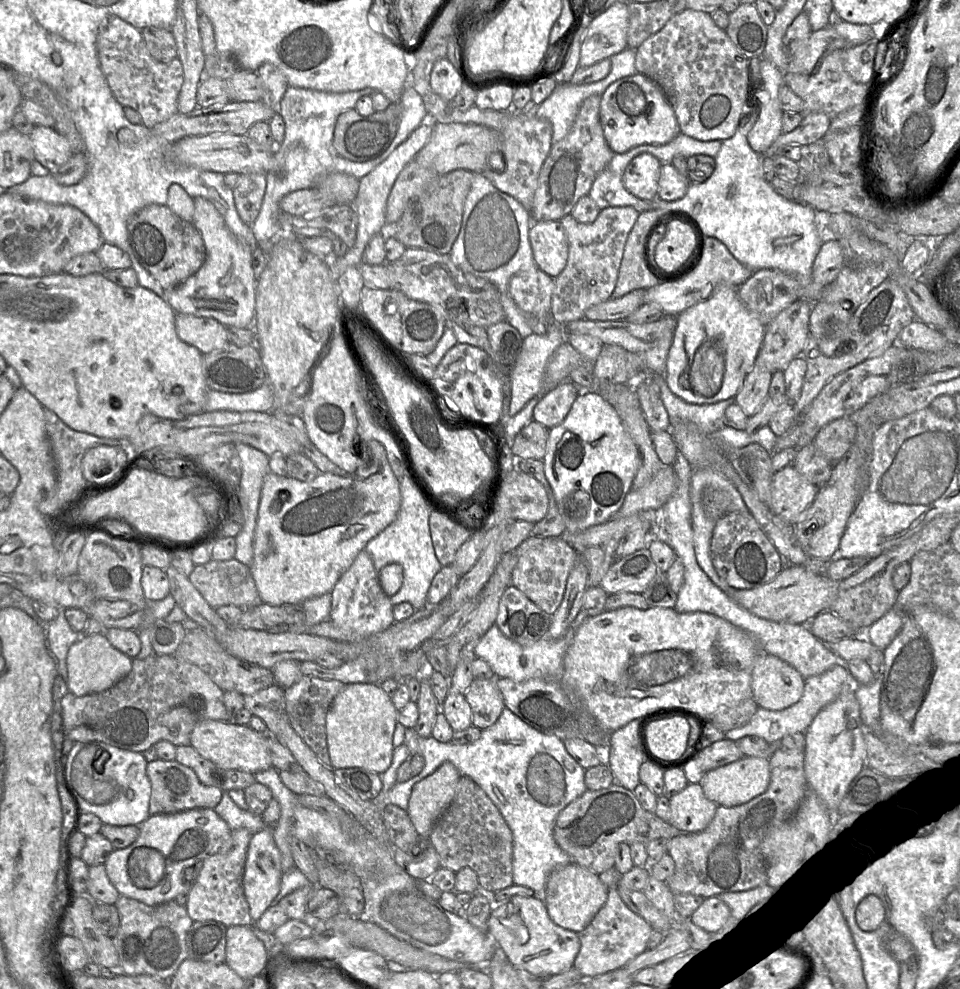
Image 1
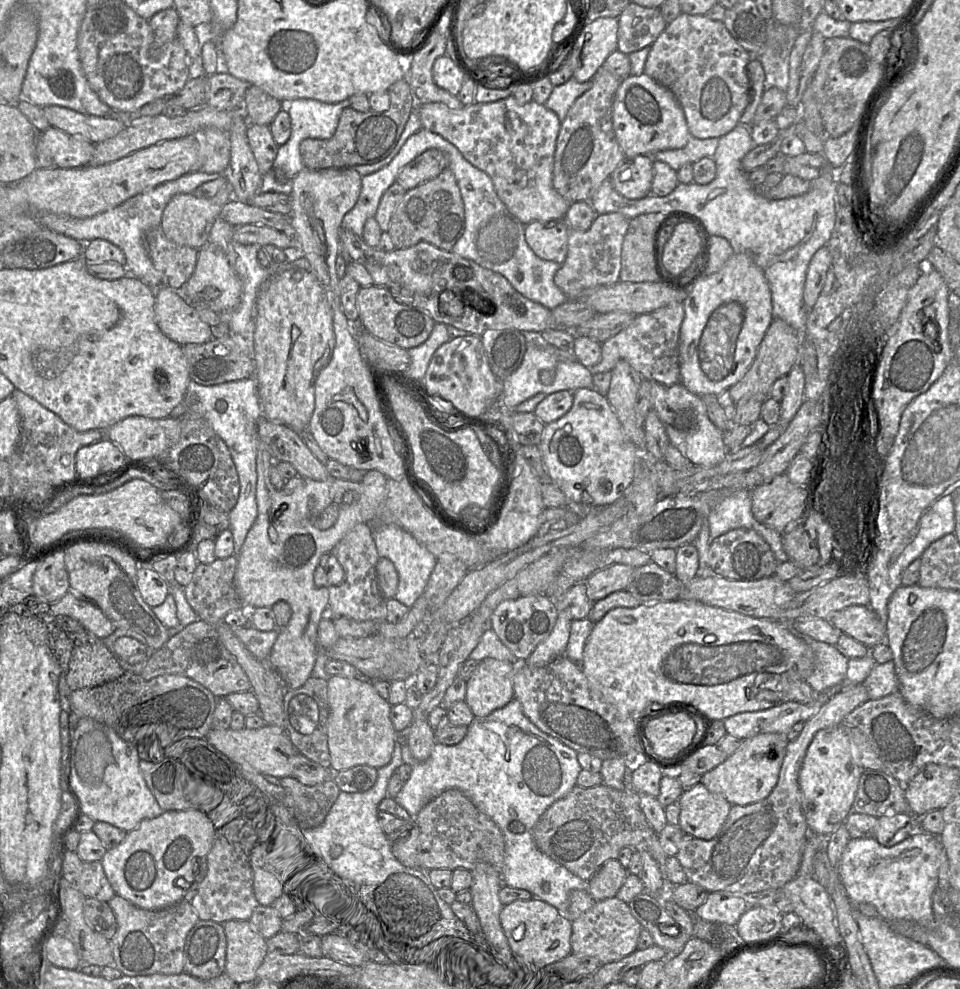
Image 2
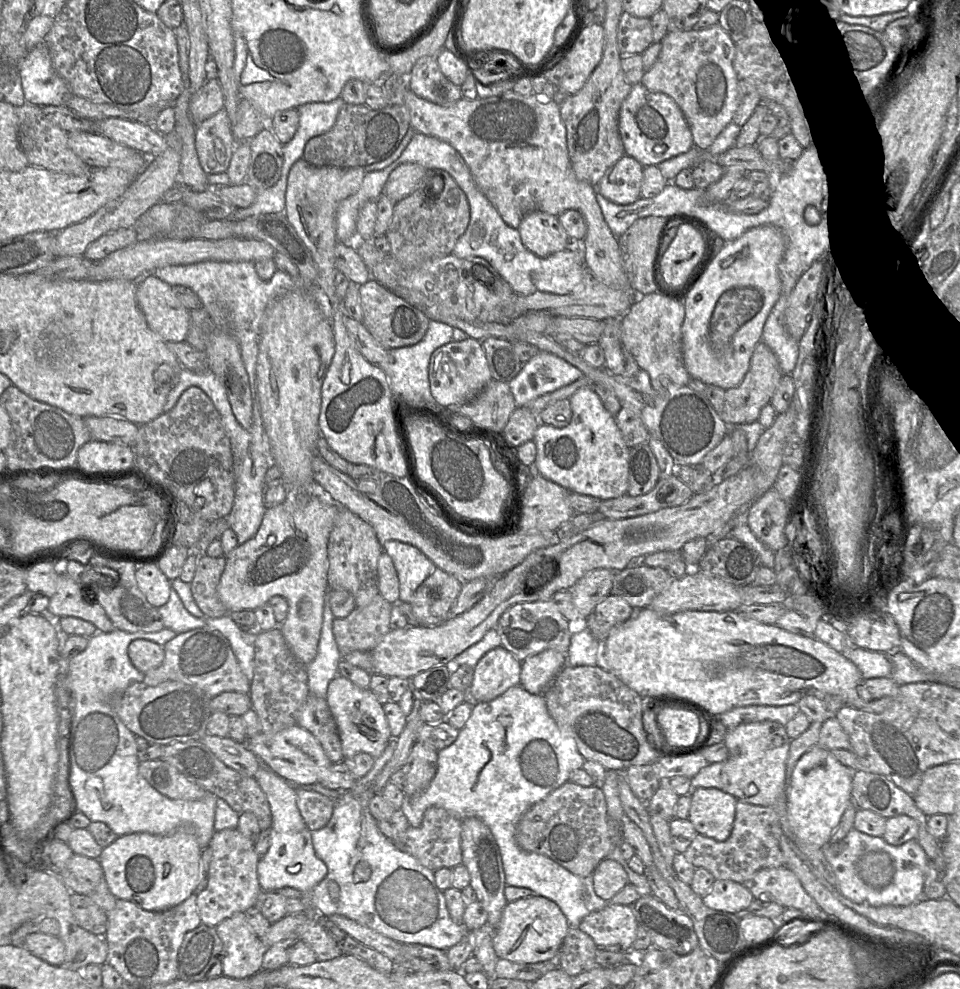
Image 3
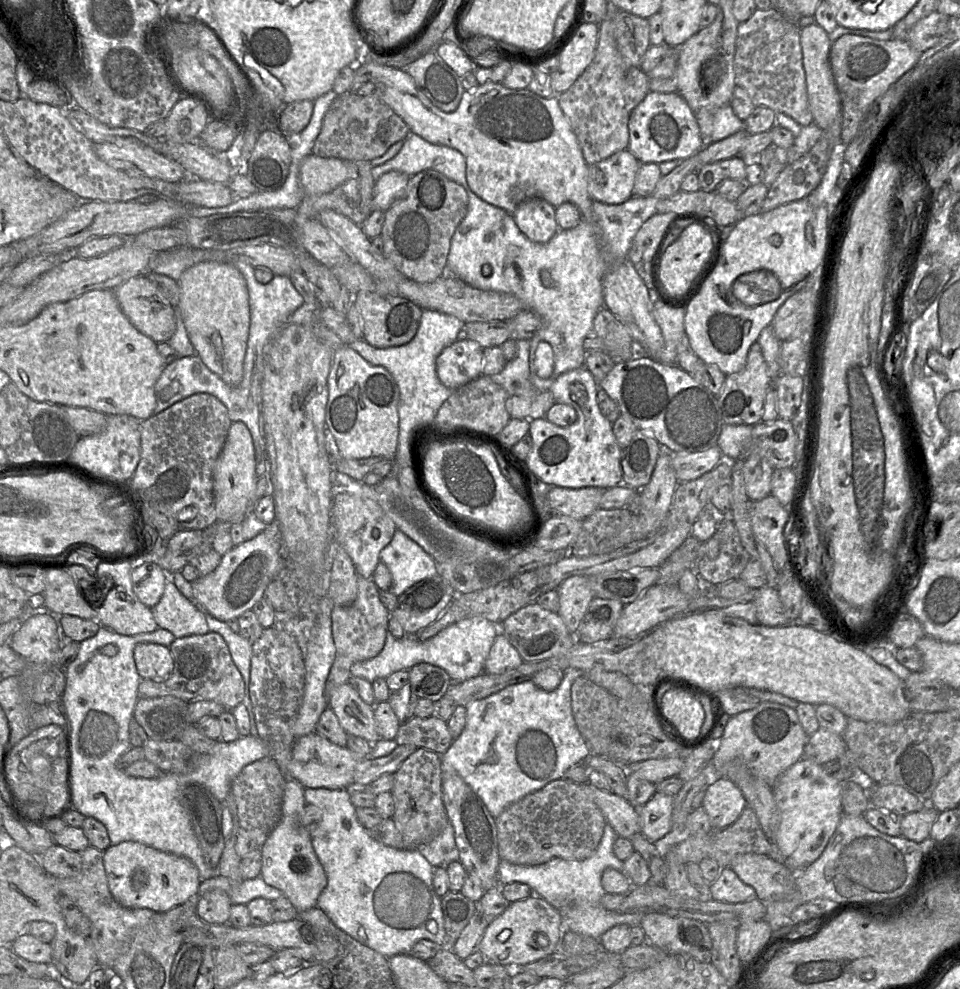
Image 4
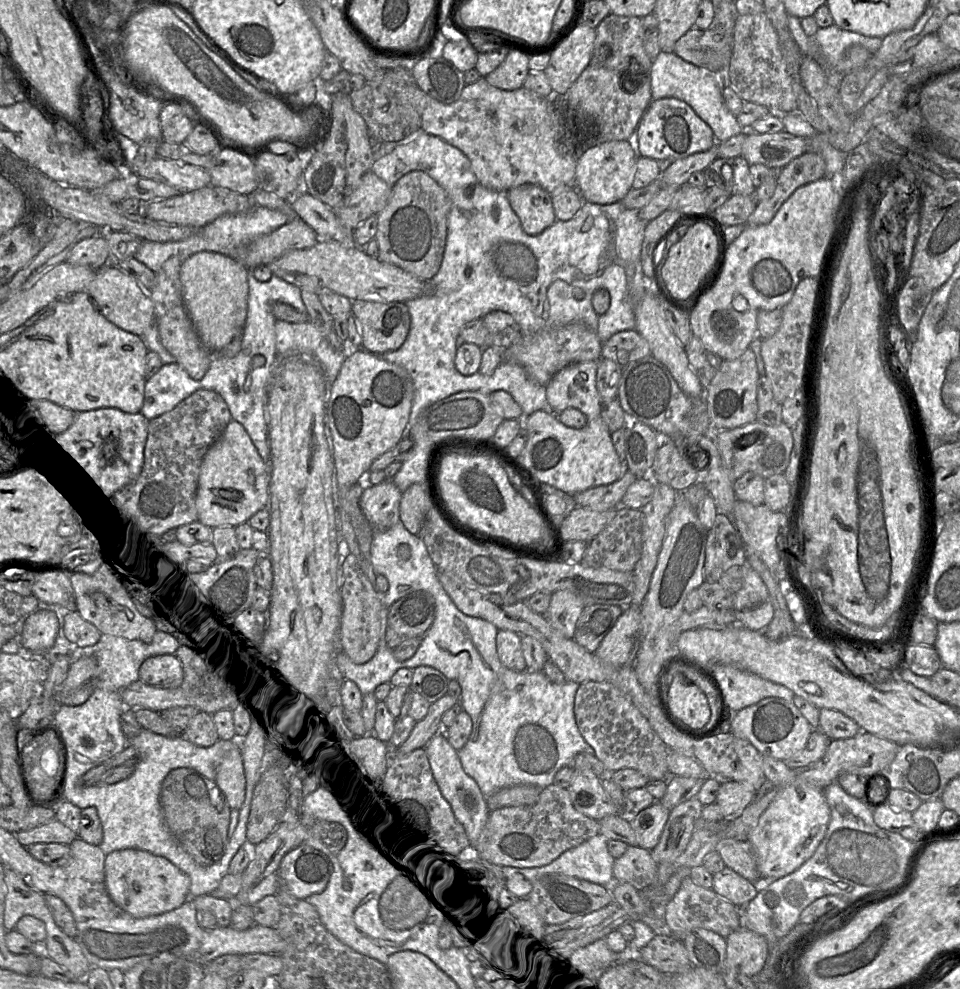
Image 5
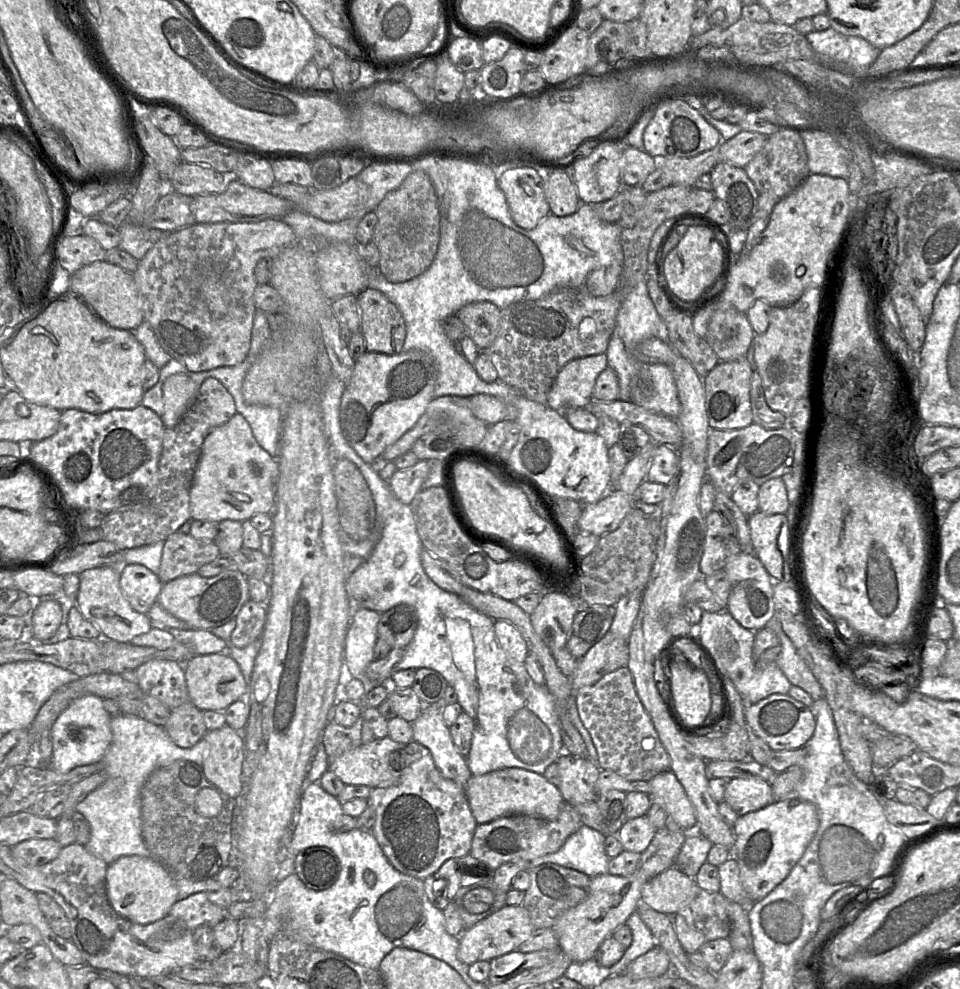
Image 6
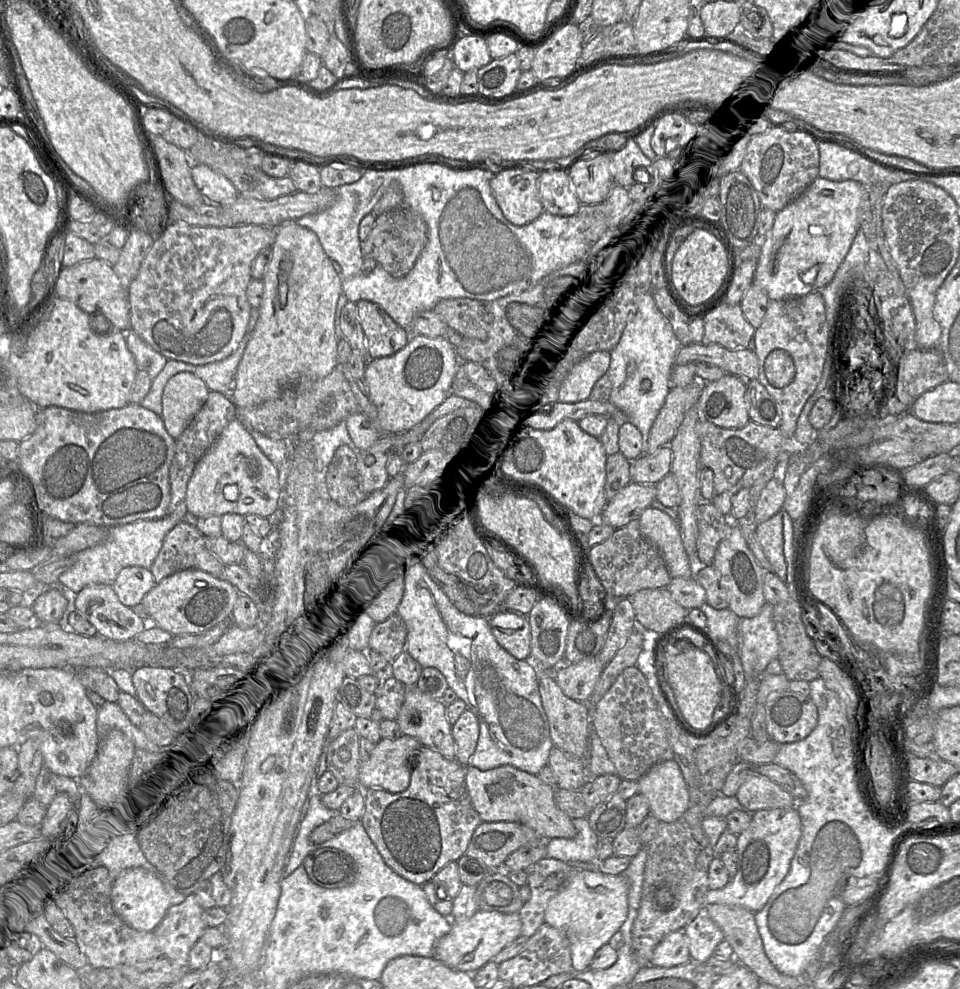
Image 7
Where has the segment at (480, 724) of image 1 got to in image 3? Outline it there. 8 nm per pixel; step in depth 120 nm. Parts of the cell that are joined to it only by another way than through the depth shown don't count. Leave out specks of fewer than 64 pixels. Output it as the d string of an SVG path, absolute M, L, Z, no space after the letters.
M504 646L488 651L474 668L468 690L474 702L488 702L509 688L520 685L521 661Z

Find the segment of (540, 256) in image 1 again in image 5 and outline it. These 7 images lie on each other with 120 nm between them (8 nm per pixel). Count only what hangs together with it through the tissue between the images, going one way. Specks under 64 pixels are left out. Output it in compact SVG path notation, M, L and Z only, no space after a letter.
M523 184L506 192L512 210L528 235L537 235L555 221L551 194L539 185Z

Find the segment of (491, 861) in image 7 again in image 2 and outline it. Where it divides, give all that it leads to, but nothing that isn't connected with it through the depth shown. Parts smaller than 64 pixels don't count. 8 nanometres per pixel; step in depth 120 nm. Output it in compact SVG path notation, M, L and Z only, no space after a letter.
M600 784L591 788L575 785L563 798L554 802L539 817L532 830L538 849L570 872L588 881L609 859L617 859L624 847L639 849L652 833L652 827L643 813L638 793L631 790L617 790Z

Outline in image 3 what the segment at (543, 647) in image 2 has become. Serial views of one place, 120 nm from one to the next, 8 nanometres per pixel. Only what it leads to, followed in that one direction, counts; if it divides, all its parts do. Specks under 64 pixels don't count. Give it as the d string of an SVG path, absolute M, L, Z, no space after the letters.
M555 649L531 655L522 661L520 685L531 694L541 695L565 665L566 654Z

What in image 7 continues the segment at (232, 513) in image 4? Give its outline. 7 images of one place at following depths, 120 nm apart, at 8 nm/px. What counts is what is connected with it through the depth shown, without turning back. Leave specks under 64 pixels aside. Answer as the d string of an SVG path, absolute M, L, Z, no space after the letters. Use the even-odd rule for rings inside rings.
M238 417L223 429L197 463L186 490L187 510L197 518L227 513L274 518L281 511L282 499L281 468L262 452ZM229 484L235 484L239 489L239 497L235 501L225 496L225 488Z

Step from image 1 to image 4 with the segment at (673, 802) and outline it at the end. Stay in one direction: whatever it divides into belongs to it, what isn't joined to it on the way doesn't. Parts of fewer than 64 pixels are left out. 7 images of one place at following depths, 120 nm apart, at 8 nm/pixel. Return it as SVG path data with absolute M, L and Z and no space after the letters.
M720 778L706 787L701 807L709 816L712 830L722 830L731 826L747 805L742 791L730 779Z

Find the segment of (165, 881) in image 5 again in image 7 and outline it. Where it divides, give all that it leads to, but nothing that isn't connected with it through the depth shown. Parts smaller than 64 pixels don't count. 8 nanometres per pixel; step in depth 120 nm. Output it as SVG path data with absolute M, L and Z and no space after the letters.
M142 867L121 870L110 877L109 896L114 912L138 931L154 931L172 905L159 875Z

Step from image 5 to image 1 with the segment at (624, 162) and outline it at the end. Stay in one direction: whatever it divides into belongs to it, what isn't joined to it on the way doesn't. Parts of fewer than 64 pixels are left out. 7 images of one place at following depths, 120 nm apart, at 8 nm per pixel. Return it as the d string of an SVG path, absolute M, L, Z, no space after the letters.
M641 153L626 166L622 182L634 196L642 200L653 200L658 194L662 162L650 153Z

